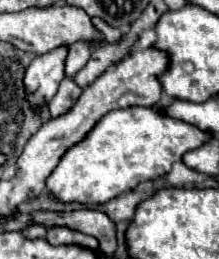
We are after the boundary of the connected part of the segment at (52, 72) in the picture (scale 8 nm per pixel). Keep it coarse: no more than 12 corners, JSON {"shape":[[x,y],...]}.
{"shape":[[66,47],[36,57],[26,69],[30,109],[42,109],[64,79]]}

